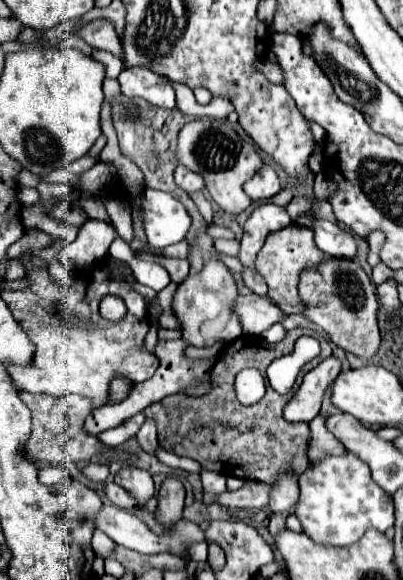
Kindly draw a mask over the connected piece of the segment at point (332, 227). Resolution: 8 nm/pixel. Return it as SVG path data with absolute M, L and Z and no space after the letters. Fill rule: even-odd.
M313 217L311 229L315 233L315 243L323 253L333 257L355 257L357 243L353 235L341 229L337 223L331 223L323 217Z

